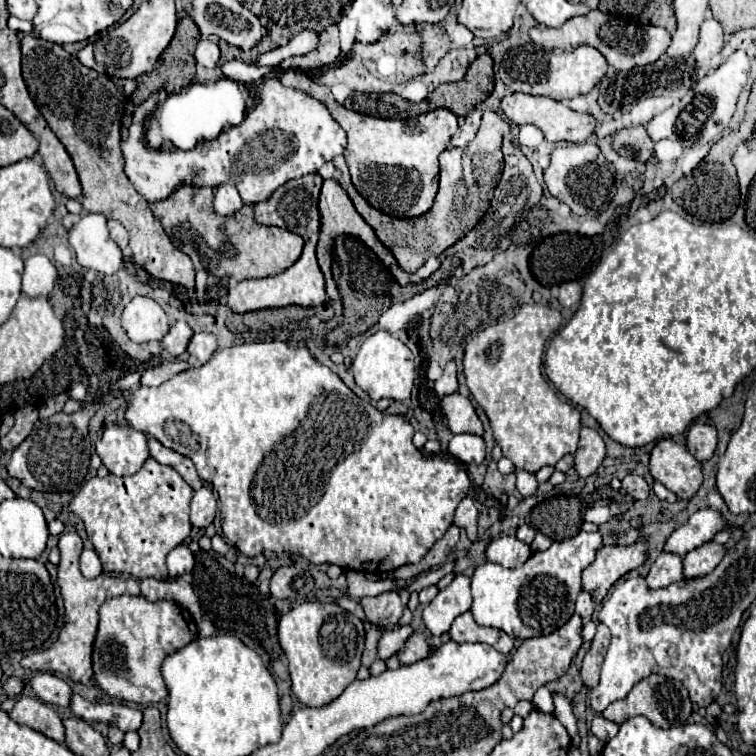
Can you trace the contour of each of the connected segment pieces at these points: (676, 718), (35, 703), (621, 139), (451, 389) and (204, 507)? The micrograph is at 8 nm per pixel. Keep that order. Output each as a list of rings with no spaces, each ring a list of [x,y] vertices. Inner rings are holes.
[[[649,675],[649,677],[641,679],[639,683],[635,683],[625,699],[619,699],[619,701],[611,703],[601,715],[605,719],[617,723],[617,725],[621,725],[627,719],[633,719],[637,715],[643,715],[655,727],[669,729],[669,727],[675,727],[675,725],[683,725],[687,721],[687,717],[691,715],[691,703],[689,703],[687,689],[679,681],[667,679],[667,677],[661,677],[661,675]]]
[[[19,697],[9,717],[19,725],[27,725],[57,743],[65,741],[65,729],[55,709],[35,697]]]
[[[641,125],[617,131],[613,135],[613,149],[619,155],[637,161],[647,161],[653,157],[653,141],[649,139],[645,127]]]
[[[447,363],[445,365],[445,371],[443,371],[443,377],[439,381],[435,381],[433,385],[435,393],[439,397],[445,397],[445,395],[451,395],[457,391],[457,369],[455,369],[455,363]]]
[[[201,487],[199,491],[195,491],[191,499],[191,523],[203,529],[213,523],[215,513],[217,513],[217,501],[213,497],[213,491],[209,487]]]

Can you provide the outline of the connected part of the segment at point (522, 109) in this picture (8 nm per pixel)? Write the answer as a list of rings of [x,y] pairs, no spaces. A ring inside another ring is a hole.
[[[507,93],[501,101],[501,109],[505,117],[515,125],[535,125],[545,133],[545,139],[551,143],[569,141],[569,143],[581,143],[595,131],[595,119],[591,115],[581,115],[569,109],[565,103],[549,99],[549,97],[533,97],[525,93]]]

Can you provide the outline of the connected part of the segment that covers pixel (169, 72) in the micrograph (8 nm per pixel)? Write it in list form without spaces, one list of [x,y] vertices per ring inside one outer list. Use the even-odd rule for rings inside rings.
[[[189,15],[179,19],[175,37],[169,43],[169,47],[163,51],[163,55],[159,57],[155,69],[149,75],[137,77],[139,85],[137,85],[137,89],[135,89],[133,97],[131,97],[133,105],[141,105],[151,93],[157,93],[157,91],[165,91],[167,95],[171,95],[171,93],[179,93],[183,87],[187,87],[191,83],[191,79],[195,77],[195,57],[193,57],[193,51],[195,51],[197,41],[199,41],[199,29],[193,23],[193,19]]]

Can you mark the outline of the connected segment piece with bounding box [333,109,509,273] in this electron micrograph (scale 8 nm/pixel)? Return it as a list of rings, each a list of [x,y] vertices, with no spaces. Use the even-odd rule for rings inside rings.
[[[483,111],[481,127],[475,135],[475,139],[465,147],[453,147],[445,149],[439,155],[439,167],[441,167],[441,177],[439,177],[439,191],[433,201],[433,207],[429,213],[413,219],[397,219],[389,217],[377,209],[373,209],[353,187],[349,179],[349,169],[345,165],[345,157],[339,155],[333,159],[337,171],[341,173],[339,185],[345,189],[349,199],[353,201],[357,213],[373,227],[377,233],[379,241],[393,253],[397,259],[399,267],[407,273],[417,271],[429,257],[439,257],[447,247],[457,243],[461,237],[465,237],[477,221],[485,215],[489,209],[489,203],[493,199],[493,191],[501,179],[501,169],[503,169],[503,153],[501,153],[501,139],[503,133],[509,129],[509,123],[503,121],[497,113],[493,111]]]

